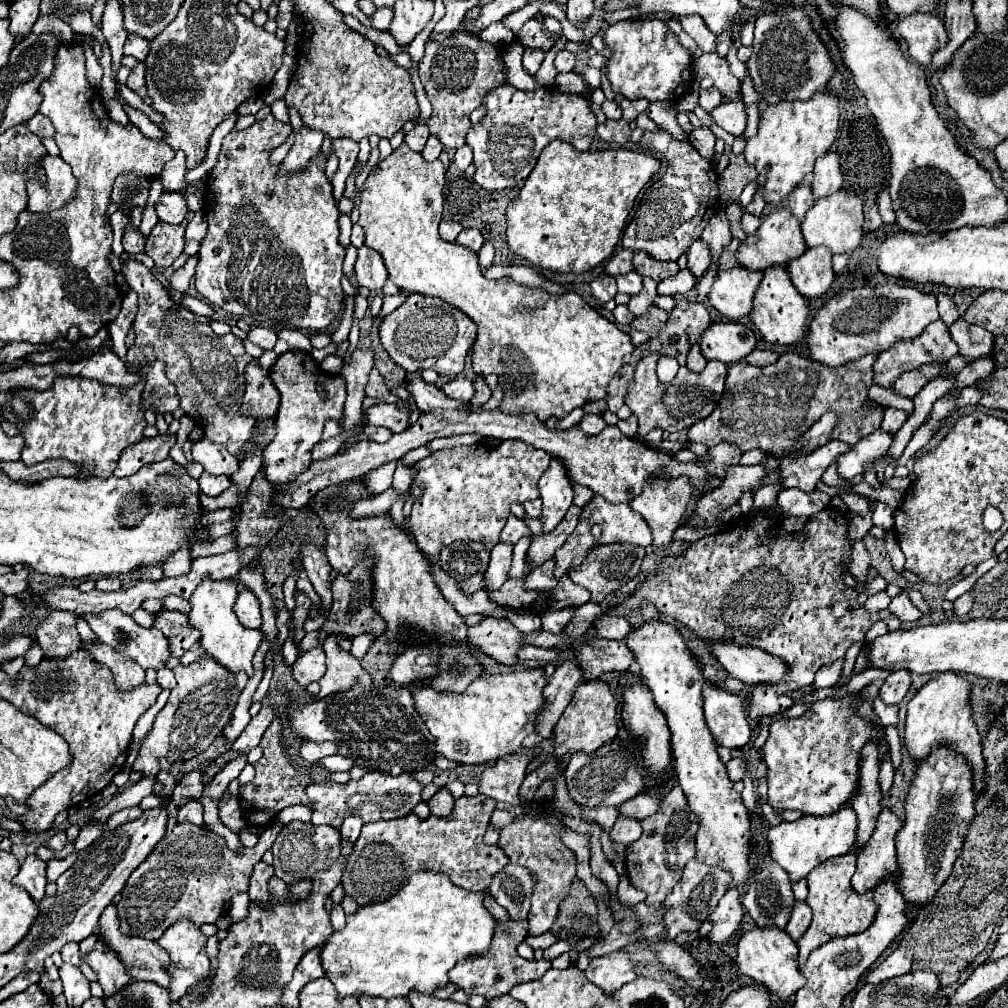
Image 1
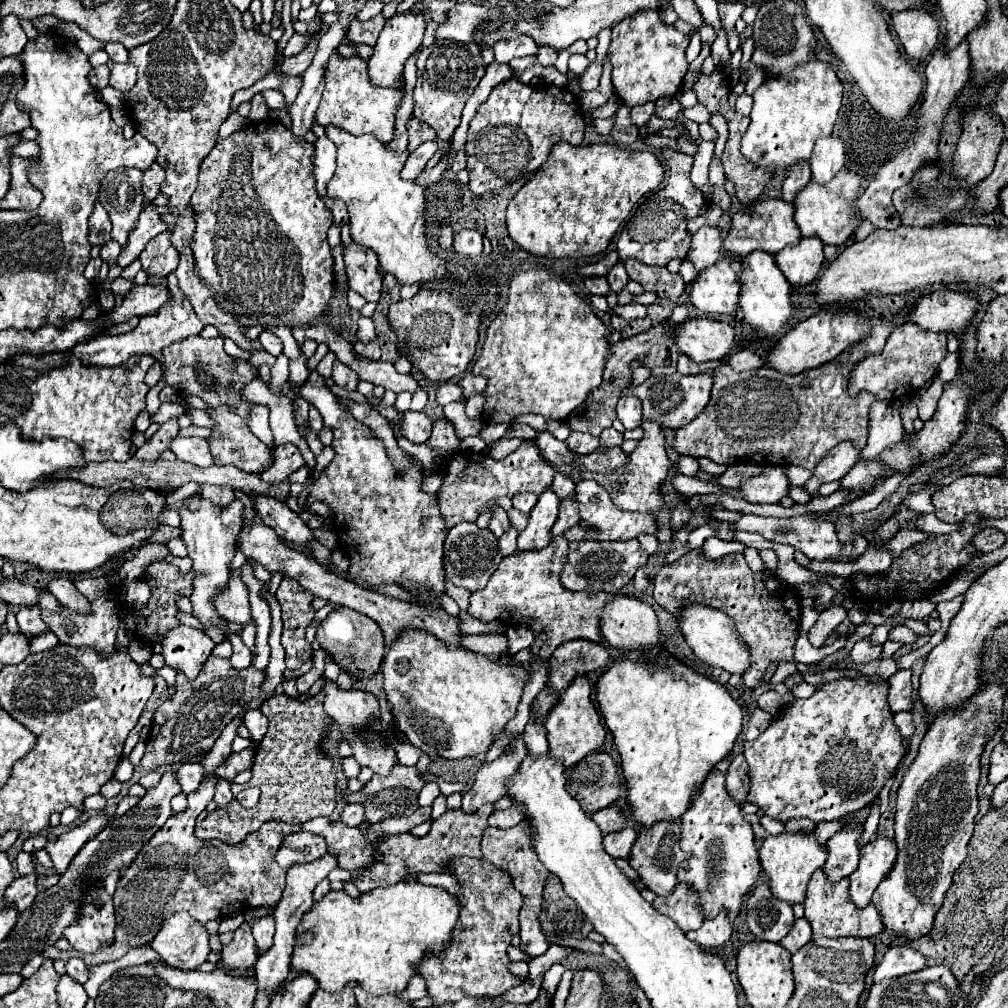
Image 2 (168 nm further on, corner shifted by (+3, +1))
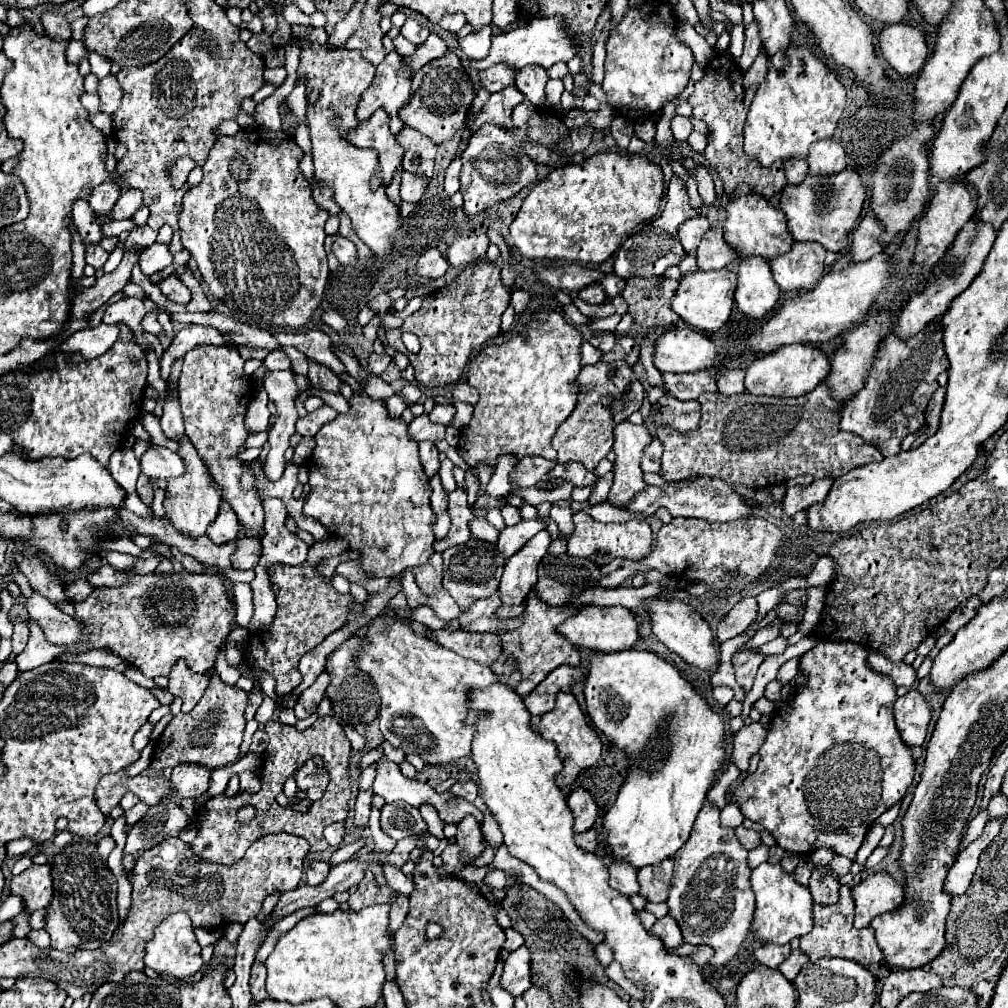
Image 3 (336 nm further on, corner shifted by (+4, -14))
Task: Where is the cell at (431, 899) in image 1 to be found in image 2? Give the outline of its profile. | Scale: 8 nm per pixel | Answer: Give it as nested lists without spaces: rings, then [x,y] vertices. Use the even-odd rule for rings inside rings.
[[[407,876],[407,880],[401,880],[393,886],[375,888],[371,892],[359,894],[357,898],[351,898],[347,892],[329,892],[319,902],[313,902],[313,908],[303,914],[297,934],[295,934],[295,946],[291,956],[291,974],[311,974],[317,980],[317,986],[329,992],[339,992],[345,988],[347,982],[357,982],[361,988],[365,988],[371,994],[383,994],[383,992],[403,992],[409,978],[417,974],[415,964],[423,958],[425,950],[441,950],[451,942],[451,932],[455,928],[455,920],[459,920],[459,902],[443,888],[425,886],[415,880],[415,876]],[[313,932],[313,942],[303,944],[299,940],[301,934]]]

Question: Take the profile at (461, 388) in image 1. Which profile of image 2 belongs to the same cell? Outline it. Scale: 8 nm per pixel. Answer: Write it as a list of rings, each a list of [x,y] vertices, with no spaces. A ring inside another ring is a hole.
[[[447,382],[447,384],[443,384],[443,386],[437,388],[437,404],[445,406],[449,402],[455,402],[455,400],[461,398],[461,394],[463,394],[463,390],[457,384],[449,384]]]

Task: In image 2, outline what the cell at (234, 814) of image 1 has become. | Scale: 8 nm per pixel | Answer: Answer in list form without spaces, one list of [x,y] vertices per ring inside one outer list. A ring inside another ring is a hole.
[[[219,778],[217,780],[217,788],[215,788],[215,798],[217,806],[225,806],[233,800],[233,794],[231,794],[231,782],[225,780],[225,778]]]

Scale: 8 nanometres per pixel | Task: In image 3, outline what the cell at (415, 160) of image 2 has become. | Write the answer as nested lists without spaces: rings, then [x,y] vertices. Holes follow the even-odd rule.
[[[404,171],[402,173],[402,185],[400,185],[402,201],[418,203],[426,191],[426,185],[428,185],[428,179],[422,179],[422,175],[410,175]]]

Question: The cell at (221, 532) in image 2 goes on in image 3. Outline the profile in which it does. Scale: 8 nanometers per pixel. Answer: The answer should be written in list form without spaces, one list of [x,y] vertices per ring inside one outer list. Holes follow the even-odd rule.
[[[186,437],[180,439],[178,455],[184,459],[186,473],[182,477],[174,477],[168,481],[166,499],[164,499],[166,517],[170,519],[170,523],[174,527],[178,527],[178,531],[186,531],[186,535],[190,535],[192,539],[198,539],[198,537],[206,535],[206,529],[210,527],[210,523],[214,523],[222,499],[220,499],[220,493],[208,483],[208,467],[196,453],[190,439],[186,439]]]

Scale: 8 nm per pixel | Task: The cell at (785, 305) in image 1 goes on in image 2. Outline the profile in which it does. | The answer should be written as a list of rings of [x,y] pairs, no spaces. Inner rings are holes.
[[[755,250],[749,256],[743,258],[743,274],[741,274],[741,290],[739,290],[739,304],[743,308],[745,320],[759,328],[765,334],[777,334],[783,324],[791,318],[791,300],[789,300],[789,290],[791,284],[783,276],[783,272],[777,268],[775,260],[771,254],[763,250]]]

